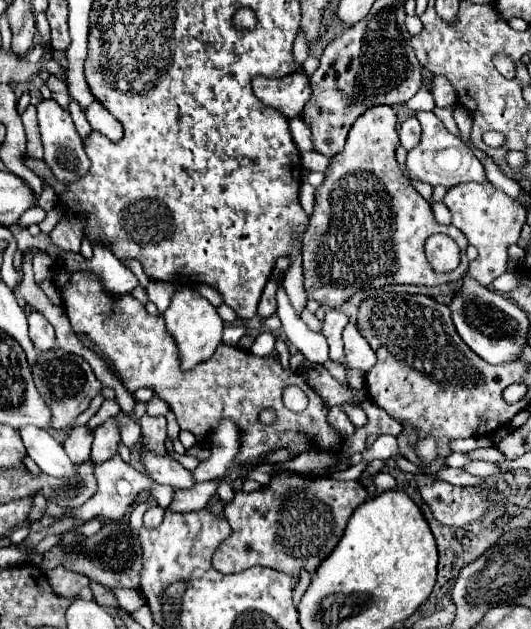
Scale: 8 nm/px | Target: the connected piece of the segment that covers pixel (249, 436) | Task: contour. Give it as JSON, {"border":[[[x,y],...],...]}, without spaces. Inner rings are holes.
{"border":[[[57,267],[55,285],[63,297],[63,309],[73,331],[77,335],[85,335],[107,359],[113,361],[115,371],[129,393],[135,393],[139,387],[153,389],[157,397],[169,403],[179,427],[195,433],[199,441],[209,437],[221,417],[231,417],[243,429],[241,451],[233,467],[241,463],[257,463],[261,455],[279,447],[289,447],[299,455],[311,447],[309,437],[313,435],[317,437],[317,447],[327,451],[341,449],[341,437],[327,423],[327,405],[301,375],[291,369],[283,369],[277,357],[255,357],[251,351],[221,343],[207,363],[199,363],[199,367],[191,371],[181,371],[179,353],[175,341],[165,331],[163,315],[149,315],[143,303],[129,293],[113,295],[105,289],[103,279],[91,271],[69,271]],[[289,385],[297,385],[307,393],[309,405],[305,411],[293,413],[285,407],[281,395]],[[263,407],[273,407],[277,411],[273,425],[261,425],[257,421]]]}

